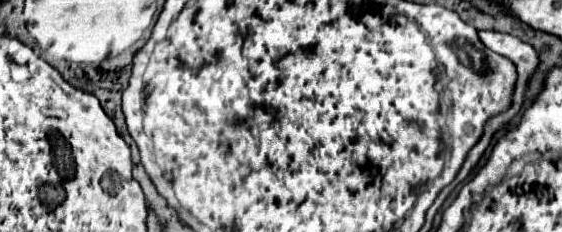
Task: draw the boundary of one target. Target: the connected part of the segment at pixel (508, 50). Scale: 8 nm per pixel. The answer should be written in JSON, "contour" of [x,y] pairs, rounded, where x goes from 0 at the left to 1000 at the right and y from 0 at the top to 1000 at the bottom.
{"contour":[[[854,129],[851,155],[872,216],[879,216],[883,233],[904,241],[918,276],[918,293],[925,310],[922,345],[929,345],[932,362],[943,353],[947,319],[954,310],[954,293],[961,276],[957,224],[943,190],[932,190],[918,155],[904,155],[904,147],[875,129]]]}

